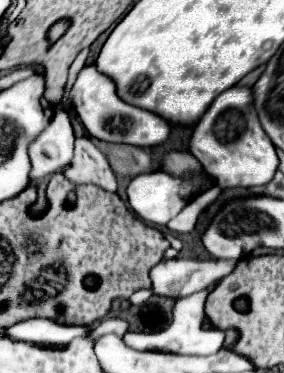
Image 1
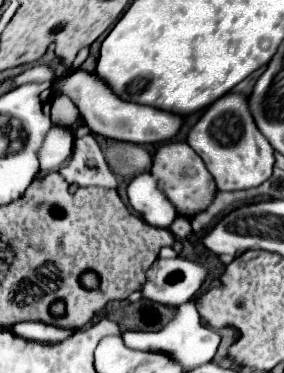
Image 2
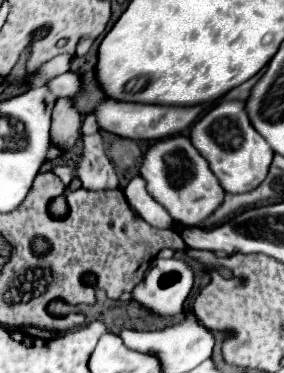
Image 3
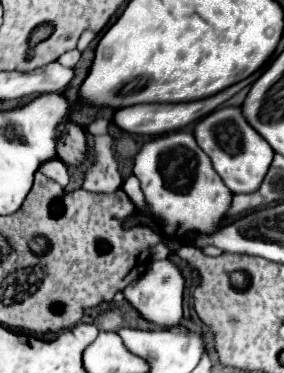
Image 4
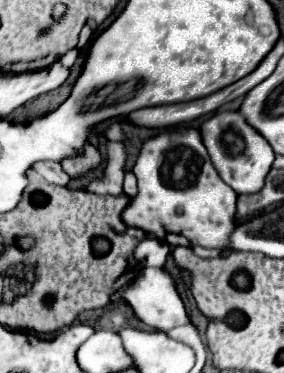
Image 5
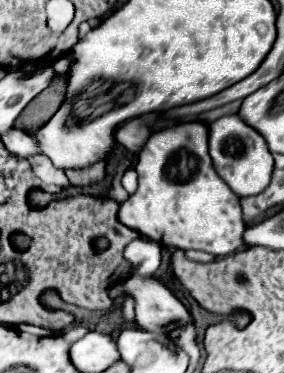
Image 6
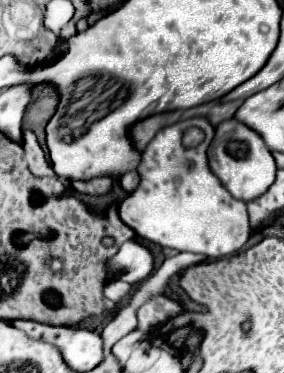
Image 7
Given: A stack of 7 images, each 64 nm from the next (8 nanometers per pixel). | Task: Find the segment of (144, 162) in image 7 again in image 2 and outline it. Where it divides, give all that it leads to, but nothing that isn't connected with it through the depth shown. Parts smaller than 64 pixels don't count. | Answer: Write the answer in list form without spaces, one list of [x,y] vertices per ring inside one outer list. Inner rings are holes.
[[[172,142],[160,146],[154,154],[150,172],[162,180],[168,198],[178,206],[178,214],[196,216],[198,212],[206,210],[216,196],[216,184],[212,180],[212,174],[206,170],[200,156],[196,156],[196,152],[186,142]]]

